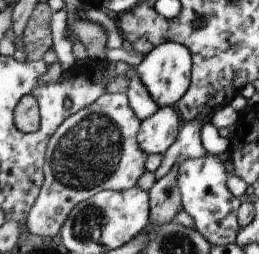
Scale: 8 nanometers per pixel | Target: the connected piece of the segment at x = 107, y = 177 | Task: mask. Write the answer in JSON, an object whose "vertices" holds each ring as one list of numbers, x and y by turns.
{"vertices":[[105,93,88,107,66,117,50,138,46,148,43,165,43,184,38,197,28,213,26,227,30,233,40,237,54,237,58,235,68,214,78,203,104,190,127,190,138,183,142,173,146,171,144,163,148,155,138,147,138,130,140,120,130,107,125,93]]}

